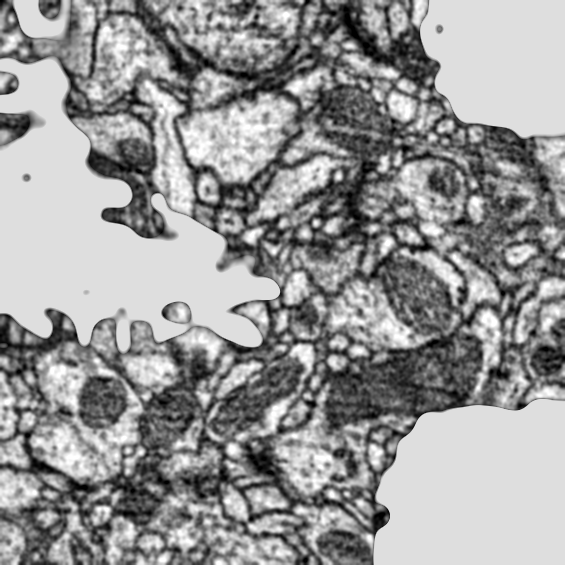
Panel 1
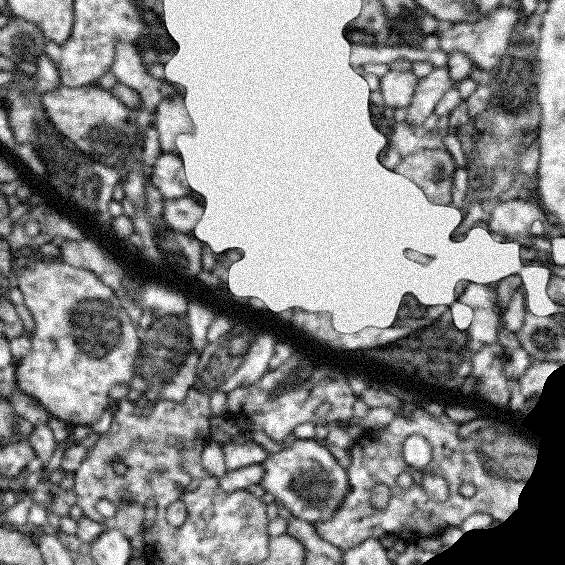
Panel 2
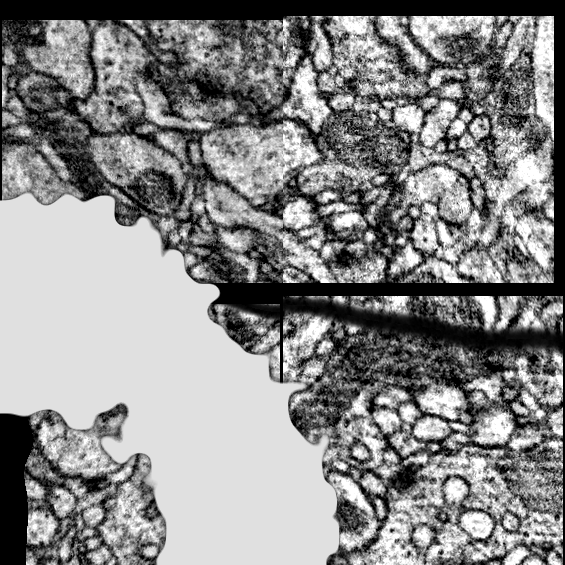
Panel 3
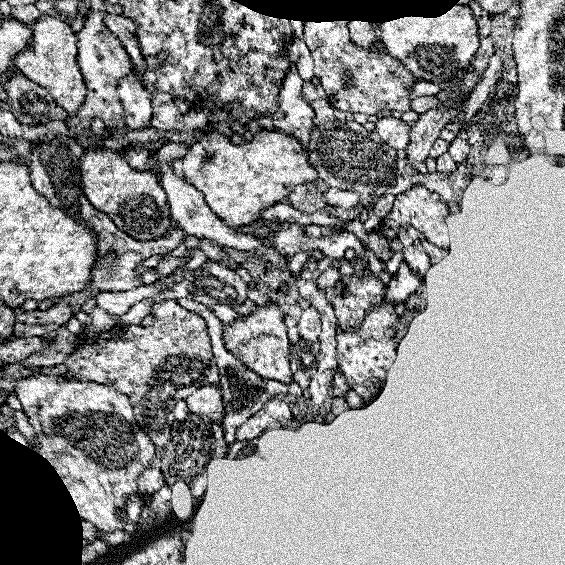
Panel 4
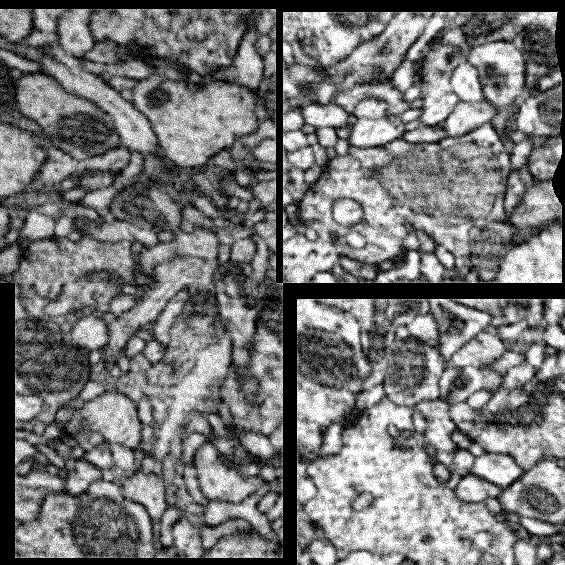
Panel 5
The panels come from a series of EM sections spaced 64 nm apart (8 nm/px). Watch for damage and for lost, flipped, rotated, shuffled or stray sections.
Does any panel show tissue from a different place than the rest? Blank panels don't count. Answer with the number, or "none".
none

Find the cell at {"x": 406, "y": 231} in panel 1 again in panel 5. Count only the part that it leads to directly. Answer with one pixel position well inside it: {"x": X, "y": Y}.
{"x": 101, "y": 457}

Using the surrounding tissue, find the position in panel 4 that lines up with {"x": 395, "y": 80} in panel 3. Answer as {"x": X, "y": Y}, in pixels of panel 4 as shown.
{"x": 371, "y": 93}

